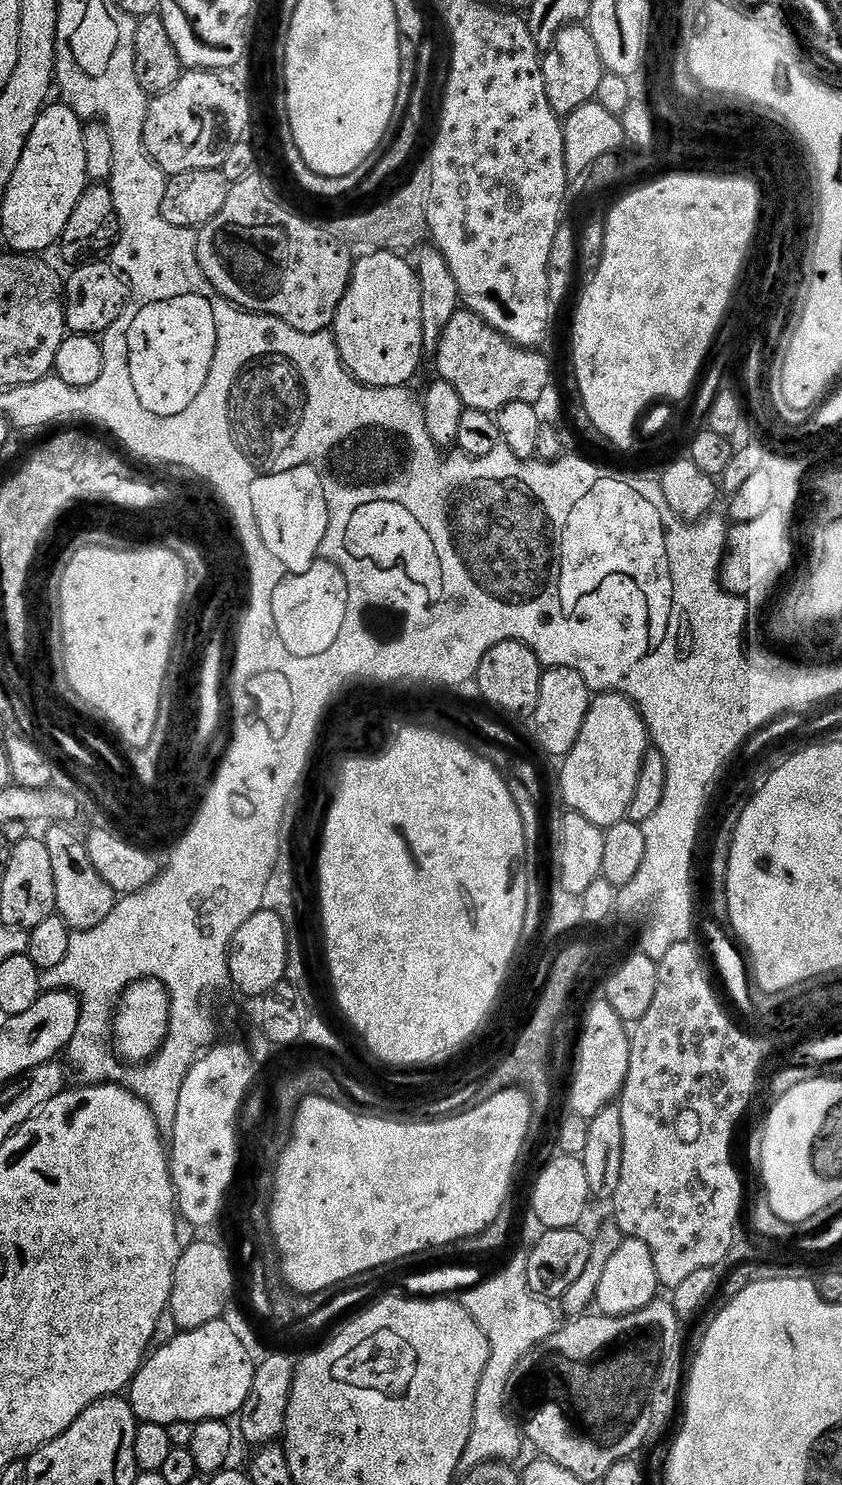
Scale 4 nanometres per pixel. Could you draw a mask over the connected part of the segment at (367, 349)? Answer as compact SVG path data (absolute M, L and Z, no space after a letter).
M372 250L352 265L352 277L346 294L338 306L334 335L340 360L355 380L372 388L403 388L411 385L420 359L426 355L422 330L422 290L415 267L403 255L383 250Z

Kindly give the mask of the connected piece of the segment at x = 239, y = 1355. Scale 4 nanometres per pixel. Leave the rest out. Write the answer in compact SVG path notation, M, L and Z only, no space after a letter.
M223 1315L212 1316L208 1320L193 1324L180 1324L174 1330L174 1335L169 1336L164 1343L153 1344L148 1349L142 1362L138 1362L138 1370L130 1374L126 1385L128 1408L133 1417L141 1421L159 1422L169 1422L175 1416L191 1418L203 1412L231 1409L231 1404L239 1405L243 1401L255 1365L254 1352L246 1347Z

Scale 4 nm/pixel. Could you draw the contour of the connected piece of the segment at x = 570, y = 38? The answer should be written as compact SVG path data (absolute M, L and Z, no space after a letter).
M583 23L562 29L556 35L552 47L543 53L542 63L546 96L550 98L550 106L554 106L554 110L562 118L567 118L574 110L578 110L578 106L586 106L596 100L598 86L602 83L606 69L602 54L598 54L598 45Z

